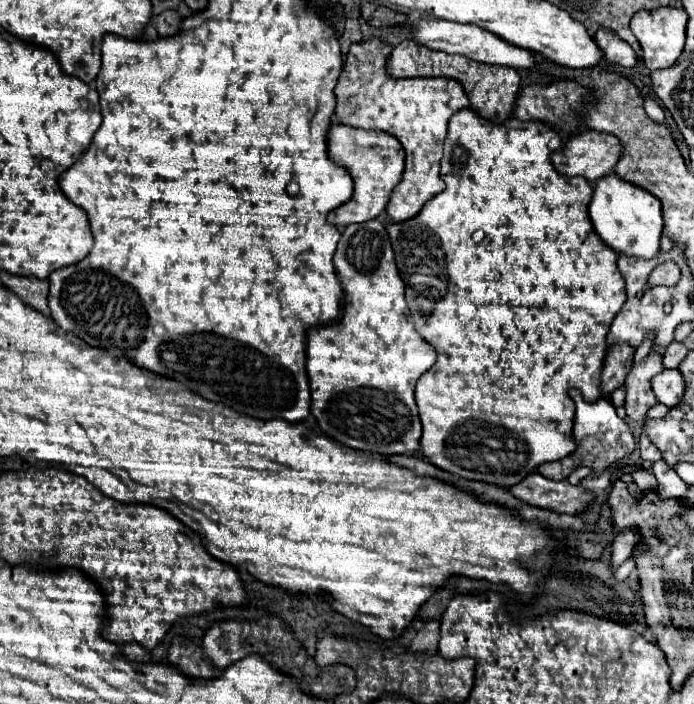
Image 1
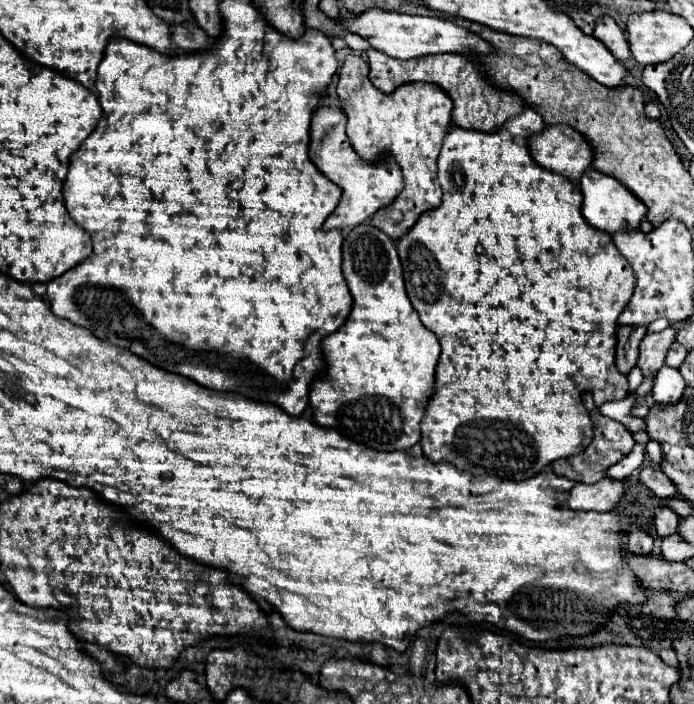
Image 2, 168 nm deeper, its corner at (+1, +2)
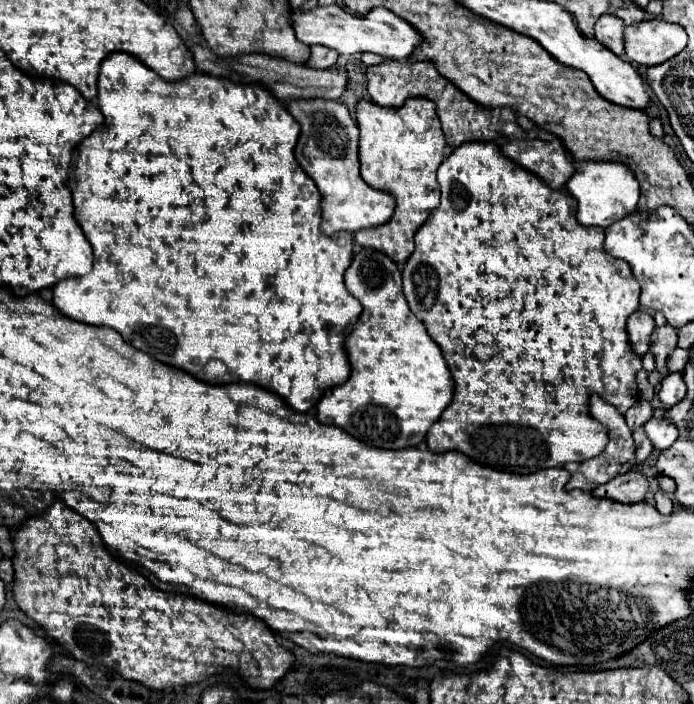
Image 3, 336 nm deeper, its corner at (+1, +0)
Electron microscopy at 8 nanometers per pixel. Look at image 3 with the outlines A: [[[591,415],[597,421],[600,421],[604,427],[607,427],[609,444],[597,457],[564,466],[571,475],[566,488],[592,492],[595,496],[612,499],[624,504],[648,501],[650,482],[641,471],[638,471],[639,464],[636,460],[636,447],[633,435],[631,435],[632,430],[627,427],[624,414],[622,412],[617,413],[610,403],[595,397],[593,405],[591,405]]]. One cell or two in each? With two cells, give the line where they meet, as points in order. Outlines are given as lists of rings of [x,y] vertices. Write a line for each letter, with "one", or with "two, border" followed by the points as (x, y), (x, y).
A: two, border (637, 468), (634, 467), (625, 473), (618, 474), (591, 491)

